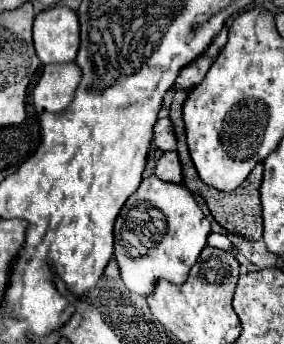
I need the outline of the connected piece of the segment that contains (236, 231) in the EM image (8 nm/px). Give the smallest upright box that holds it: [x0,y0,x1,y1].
[169,91,263,241]

